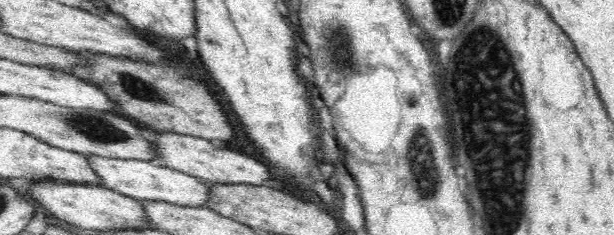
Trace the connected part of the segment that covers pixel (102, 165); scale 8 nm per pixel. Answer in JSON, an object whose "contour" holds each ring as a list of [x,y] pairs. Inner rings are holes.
{"contour":[[[87,154],[86,158],[92,171],[102,178],[102,185],[105,188],[137,200],[166,201],[182,207],[206,207],[210,199],[209,183],[183,171],[136,159],[116,159]]]}

